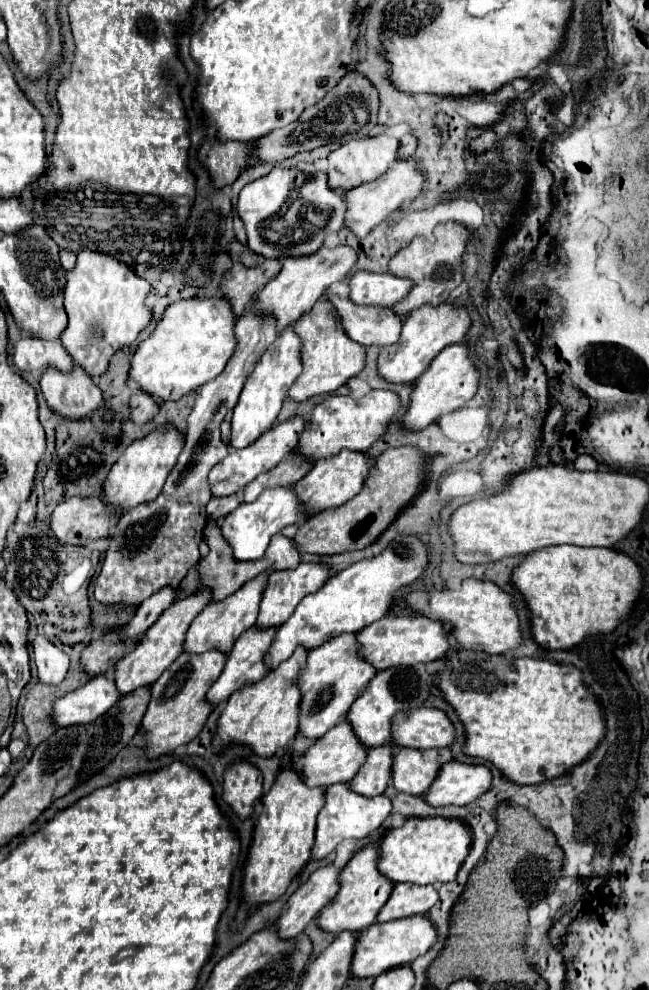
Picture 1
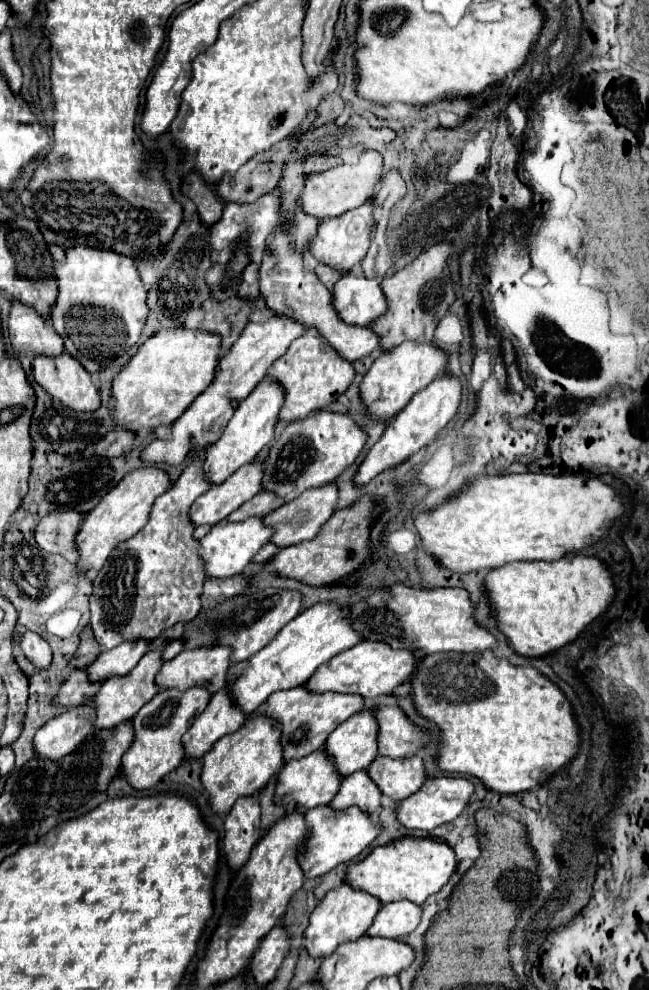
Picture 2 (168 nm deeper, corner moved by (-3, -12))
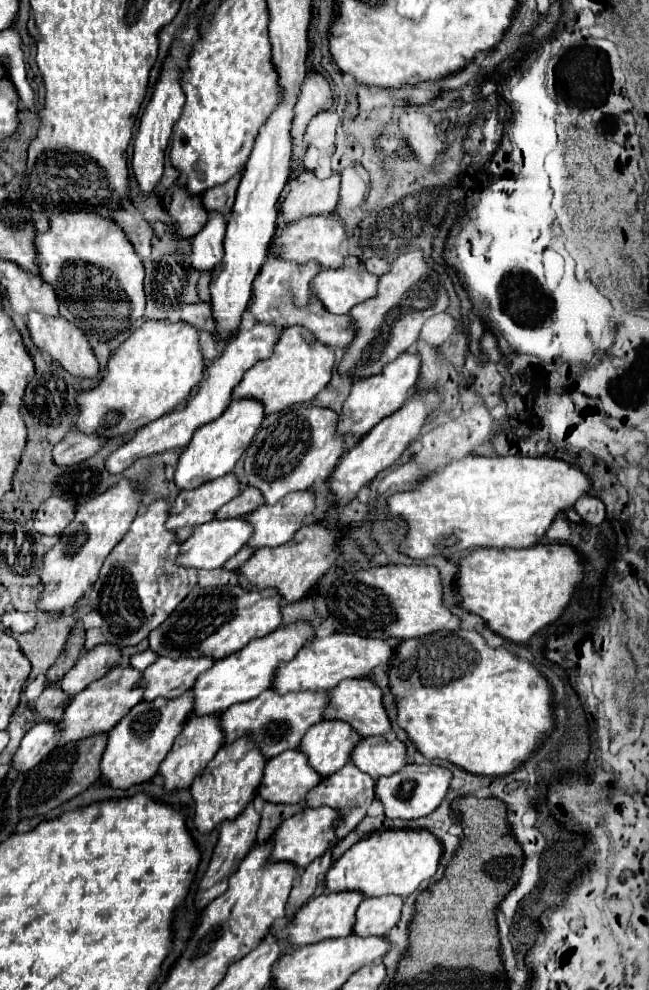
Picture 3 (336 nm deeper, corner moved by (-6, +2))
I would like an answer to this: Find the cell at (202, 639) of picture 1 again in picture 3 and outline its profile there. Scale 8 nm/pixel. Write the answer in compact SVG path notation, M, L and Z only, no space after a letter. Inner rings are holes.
M158 658L152 666L142 672L138 686L144 688L142 700L156 698L178 698L194 680L214 664L212 658Z

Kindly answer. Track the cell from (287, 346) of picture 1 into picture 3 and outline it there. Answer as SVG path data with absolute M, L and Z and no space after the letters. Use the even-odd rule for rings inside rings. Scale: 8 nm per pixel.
M256 400L230 402L226 414L222 414L222 418L218 418L218 422L208 422L206 426L202 426L202 430L194 432L194 438L184 448L184 452L178 460L178 468L174 472L174 484L180 490L192 490L204 482L216 480L216 478L232 472L234 464L240 460L240 456L250 446L252 436L256 434L262 418L264 418L264 408L260 402L256 402Z

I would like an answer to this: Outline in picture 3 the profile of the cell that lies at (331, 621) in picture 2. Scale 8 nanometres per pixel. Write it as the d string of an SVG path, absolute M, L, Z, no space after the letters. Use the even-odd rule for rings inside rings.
M296 622L292 626L278 628L264 638L252 640L248 646L244 646L236 654L230 654L222 660L216 660L214 666L210 670L206 670L204 674L200 674L192 686L192 694L194 694L194 708L192 710L194 710L194 714L196 716L222 714L232 704L254 700L258 694L262 694L262 690L270 688L272 674L278 668L278 664L284 660L292 660L296 656L296 652L308 640L312 640L312 636L314 636L312 632L314 630L310 624Z

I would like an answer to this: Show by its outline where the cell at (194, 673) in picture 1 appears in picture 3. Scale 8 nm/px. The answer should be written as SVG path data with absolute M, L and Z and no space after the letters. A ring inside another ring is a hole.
M190 690L180 698L166 700L158 698L154 702L136 704L112 732L108 732L106 750L100 760L100 778L118 790L128 790L130 786L148 782L156 772L160 762L172 750L176 736L182 732L188 716L192 714L192 696Z

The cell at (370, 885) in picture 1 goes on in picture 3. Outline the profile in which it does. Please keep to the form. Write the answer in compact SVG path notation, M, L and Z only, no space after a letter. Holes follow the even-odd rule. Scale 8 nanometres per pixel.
M340 892L340 894L320 894L318 898L308 900L302 910L296 912L294 918L290 918L280 932L274 932L274 938L278 942L290 944L290 946L306 946L316 944L326 938L344 938L352 932L356 910L364 896L360 892Z

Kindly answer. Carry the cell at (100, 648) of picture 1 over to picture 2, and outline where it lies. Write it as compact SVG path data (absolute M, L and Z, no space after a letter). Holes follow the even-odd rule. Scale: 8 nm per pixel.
M73 670L71 676L67 676L65 684L55 696L55 702L65 706L81 706L95 698L95 692L99 692L101 682L91 682L87 676L87 670Z

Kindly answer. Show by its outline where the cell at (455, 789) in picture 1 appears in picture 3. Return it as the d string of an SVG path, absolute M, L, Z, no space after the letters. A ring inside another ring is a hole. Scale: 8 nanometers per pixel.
M406 764L402 770L394 772L392 776L378 778L374 790L376 790L376 798L384 806L386 818L416 820L416 818L428 816L440 806L440 802L444 800L450 788L450 780L452 780L452 774L446 768L440 768L434 764Z

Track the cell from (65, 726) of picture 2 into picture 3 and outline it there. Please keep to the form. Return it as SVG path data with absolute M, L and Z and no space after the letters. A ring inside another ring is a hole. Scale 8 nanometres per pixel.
M36 722L30 728L30 732L22 738L18 750L14 752L12 766L18 772L28 772L30 768L34 768L42 758L46 758L54 750L56 738L58 738L56 724Z

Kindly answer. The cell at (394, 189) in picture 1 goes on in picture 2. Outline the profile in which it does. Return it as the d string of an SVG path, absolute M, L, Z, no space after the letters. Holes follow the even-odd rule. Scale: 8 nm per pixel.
M369 202L369 204L363 204L355 210L343 212L343 216L335 216L331 220L321 220L317 238L309 246L309 252L319 262L325 262L325 264L339 268L339 270L351 270L353 266L357 266L365 258L365 254L369 250L371 232L373 232L373 210L375 210L375 204Z

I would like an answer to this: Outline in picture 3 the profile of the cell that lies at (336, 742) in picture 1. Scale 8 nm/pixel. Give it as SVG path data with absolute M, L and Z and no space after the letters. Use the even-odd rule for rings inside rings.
M286 750L266 762L258 794L272 804L298 804L320 780L300 750Z

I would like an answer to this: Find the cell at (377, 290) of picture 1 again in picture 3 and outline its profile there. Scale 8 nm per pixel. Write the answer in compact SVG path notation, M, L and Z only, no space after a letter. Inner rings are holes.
M352 258L338 270L320 270L312 280L312 296L332 314L348 314L352 306L374 298L376 286L378 278Z

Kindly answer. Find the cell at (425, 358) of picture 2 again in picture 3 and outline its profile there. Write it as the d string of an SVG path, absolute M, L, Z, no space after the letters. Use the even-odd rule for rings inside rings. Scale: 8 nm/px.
M404 352L394 362L390 362L382 370L382 374L364 378L358 384L354 384L352 392L348 394L348 398L344 402L344 408L342 408L342 412L338 416L336 434L342 436L342 438L348 438L348 436L360 436L362 438L382 418L394 414L396 410L400 410L404 406L404 402L410 398L410 394L414 392L414 386L418 382L418 372L420 372L420 358L418 358L418 354Z

